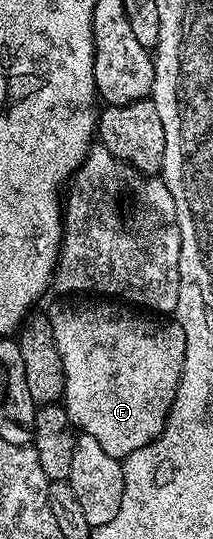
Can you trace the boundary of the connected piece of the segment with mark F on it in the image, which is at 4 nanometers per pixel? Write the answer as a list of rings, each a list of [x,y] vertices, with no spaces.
[[[104,298],[89,300],[92,300],[89,304],[64,304],[50,316],[52,329],[54,330],[54,342],[58,346],[58,354],[62,354],[62,366],[64,367],[62,403],[64,409],[68,412],[72,427],[76,429],[77,433],[95,438],[98,441],[98,446],[102,446],[102,450],[106,450],[106,454],[110,454],[116,460],[123,461],[124,457],[134,454],[134,450],[142,450],[142,446],[146,446],[160,437],[160,431],[164,428],[168,412],[172,409],[172,403],[178,390],[178,382],[186,358],[186,334],[182,330],[182,326],[171,319],[153,318],[151,315],[141,314],[123,303],[109,302]]]

